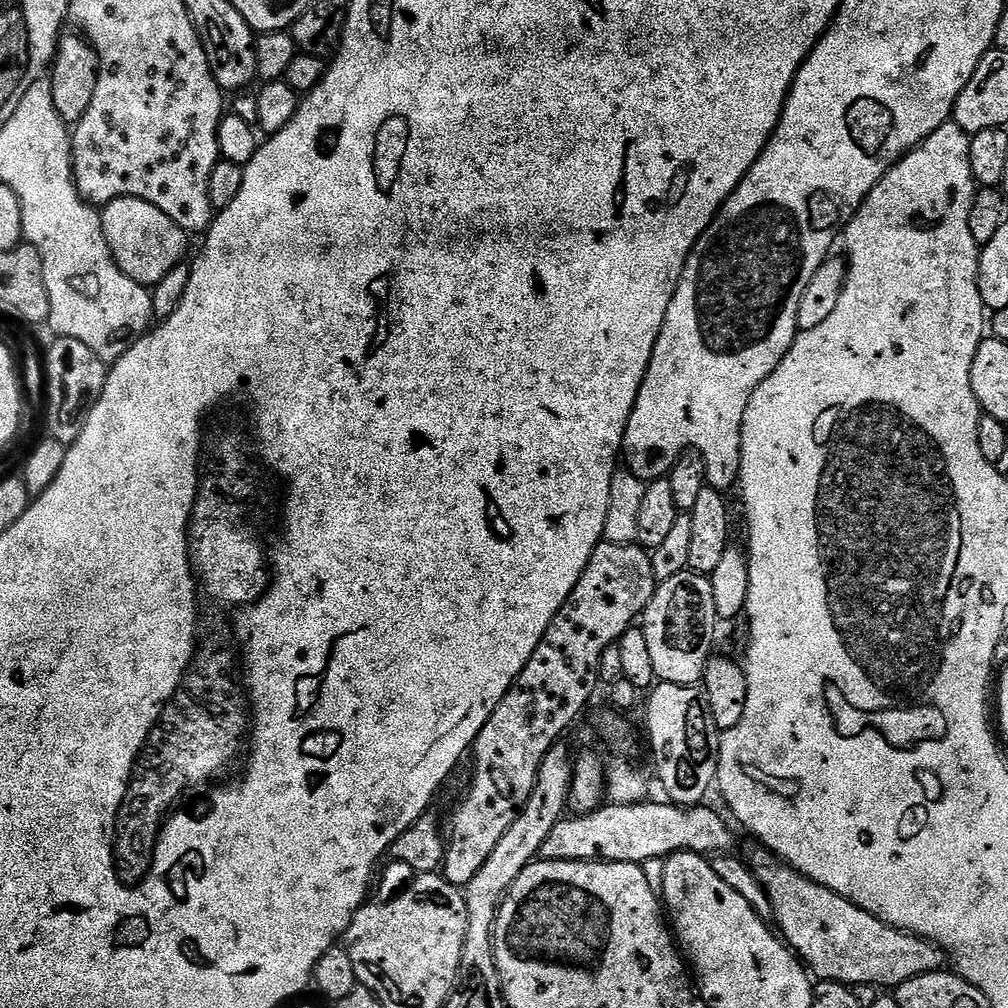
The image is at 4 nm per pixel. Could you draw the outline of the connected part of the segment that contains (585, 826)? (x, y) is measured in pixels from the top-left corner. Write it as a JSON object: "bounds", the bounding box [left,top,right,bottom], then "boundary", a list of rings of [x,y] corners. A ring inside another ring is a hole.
{"bounds":[541,803,733,866],"boundary":[[[605,803],[592,812],[572,814],[558,822],[542,842],[541,860],[605,860],[643,866],[648,860],[664,860],[675,852],[699,852],[705,858],[733,851],[733,825],[709,806]]]}

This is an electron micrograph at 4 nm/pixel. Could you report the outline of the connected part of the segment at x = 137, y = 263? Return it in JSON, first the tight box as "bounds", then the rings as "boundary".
{"bounds":[100,198,189,289],"boundary":[[[118,198],[103,205],[100,221],[114,262],[122,274],[126,274],[126,278],[134,278],[134,282],[143,288],[151,289],[162,282],[162,278],[166,278],[174,266],[185,263],[189,233],[183,232],[174,221],[166,218],[158,206],[142,202],[142,198]]]}

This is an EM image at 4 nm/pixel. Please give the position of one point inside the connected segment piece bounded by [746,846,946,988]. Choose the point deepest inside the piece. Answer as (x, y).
(837, 941)

